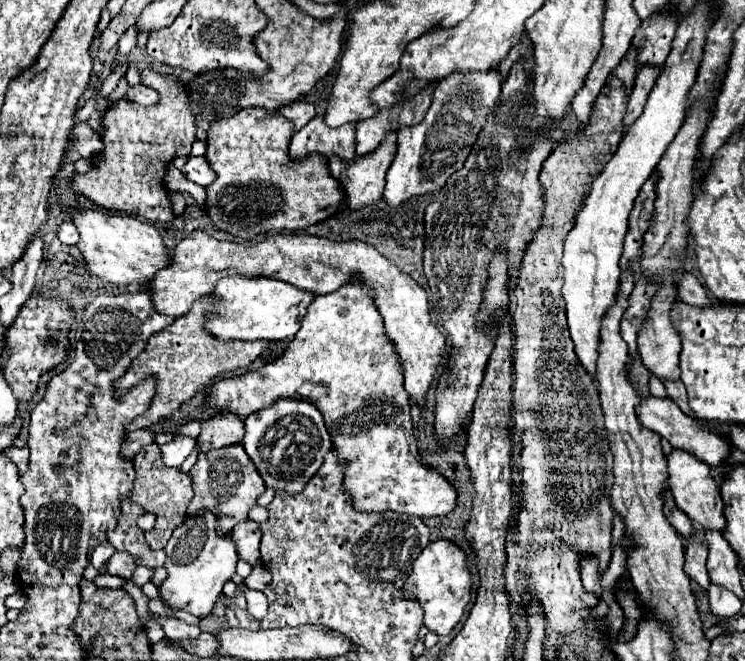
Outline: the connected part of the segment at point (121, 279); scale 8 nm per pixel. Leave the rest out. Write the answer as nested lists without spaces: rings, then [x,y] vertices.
[[[93,210],[77,214],[73,222],[81,234],[77,248],[83,252],[89,270],[111,284],[139,284],[141,288],[149,288],[153,276],[171,264],[169,248],[163,244],[163,238],[157,228],[149,222],[141,222],[131,216],[111,216]]]

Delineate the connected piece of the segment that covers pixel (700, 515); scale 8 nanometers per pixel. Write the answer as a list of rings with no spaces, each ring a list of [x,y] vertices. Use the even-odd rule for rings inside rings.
[[[671,450],[667,456],[669,464],[669,480],[667,486],[677,502],[677,506],[697,524],[701,524],[707,530],[723,530],[725,528],[725,518],[723,518],[723,500],[719,496],[719,486],[715,484],[711,476],[711,468],[697,460],[697,456],[685,452],[685,450]]]

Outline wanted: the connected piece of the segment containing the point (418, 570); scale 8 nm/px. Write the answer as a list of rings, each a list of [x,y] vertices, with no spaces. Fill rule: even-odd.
[[[453,540],[429,542],[413,562],[413,574],[409,576],[405,590],[409,596],[421,600],[421,606],[425,610],[425,618],[423,618],[425,626],[431,632],[437,632],[439,636],[449,634],[453,626],[461,620],[473,590],[473,574],[471,568],[467,566],[465,550],[457,546]]]

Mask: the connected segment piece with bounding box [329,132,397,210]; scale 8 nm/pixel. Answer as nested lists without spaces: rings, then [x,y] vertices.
[[[389,132],[385,140],[381,140],[381,148],[377,152],[369,152],[369,156],[355,156],[353,160],[341,160],[339,156],[329,158],[329,170],[331,174],[343,184],[347,200],[345,206],[351,210],[359,210],[363,206],[369,206],[377,202],[383,196],[383,186],[385,186],[385,172],[389,170],[389,164],[393,162],[397,148],[397,132]]]

